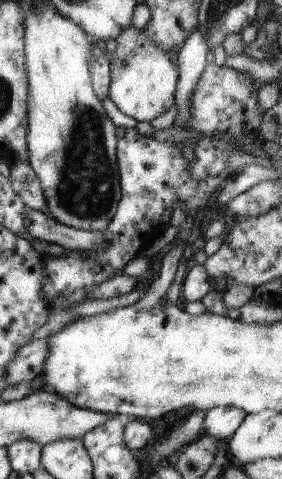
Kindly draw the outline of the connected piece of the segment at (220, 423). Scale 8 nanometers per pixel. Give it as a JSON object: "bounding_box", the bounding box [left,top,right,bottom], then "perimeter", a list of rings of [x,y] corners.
{"bounding_box":[202,407,246,439],"perimeter":[[[212,407],[202,420],[202,431],[217,439],[227,439],[236,432],[236,428],[244,420],[246,412],[236,407]]]}

